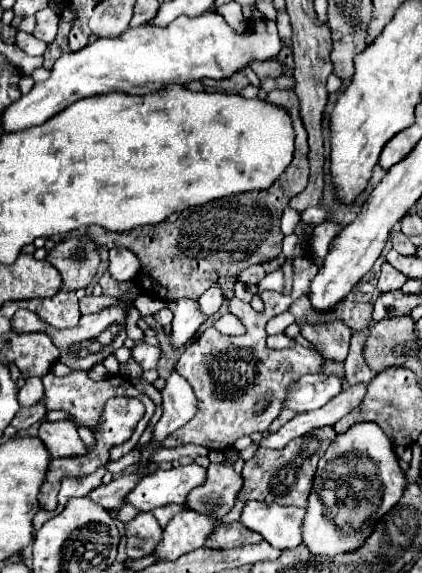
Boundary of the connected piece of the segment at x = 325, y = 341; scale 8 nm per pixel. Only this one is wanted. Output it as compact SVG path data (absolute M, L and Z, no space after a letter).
M325 323L325 325L301 325L301 335L315 345L315 351L325 361L345 361L351 329L341 323Z

